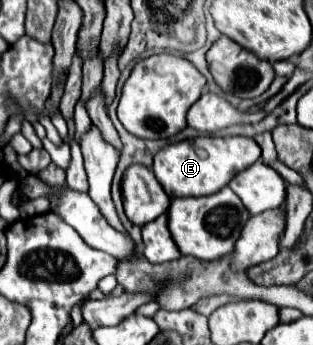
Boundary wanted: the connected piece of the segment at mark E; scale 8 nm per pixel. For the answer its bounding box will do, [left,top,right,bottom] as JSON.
[153,136,261,198]

